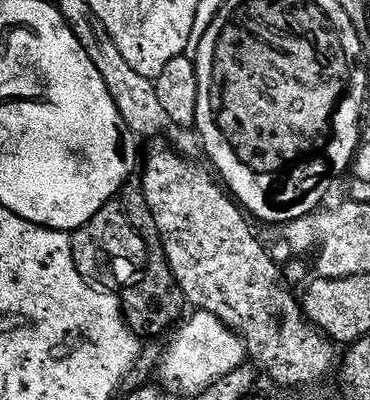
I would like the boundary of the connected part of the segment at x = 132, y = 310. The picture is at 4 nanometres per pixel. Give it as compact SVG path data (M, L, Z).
M132 176L127 179L121 191L121 205L131 226L139 233L141 240L147 246L147 265L143 267L141 277L126 287L121 294L123 319L127 321L128 328L140 340L147 340L147 338L155 338L158 334L165 333L171 325L174 327L184 317L185 299L173 272L167 266L161 236L157 232L157 220L153 220L153 212L149 212L149 204L145 200L142 177Z

